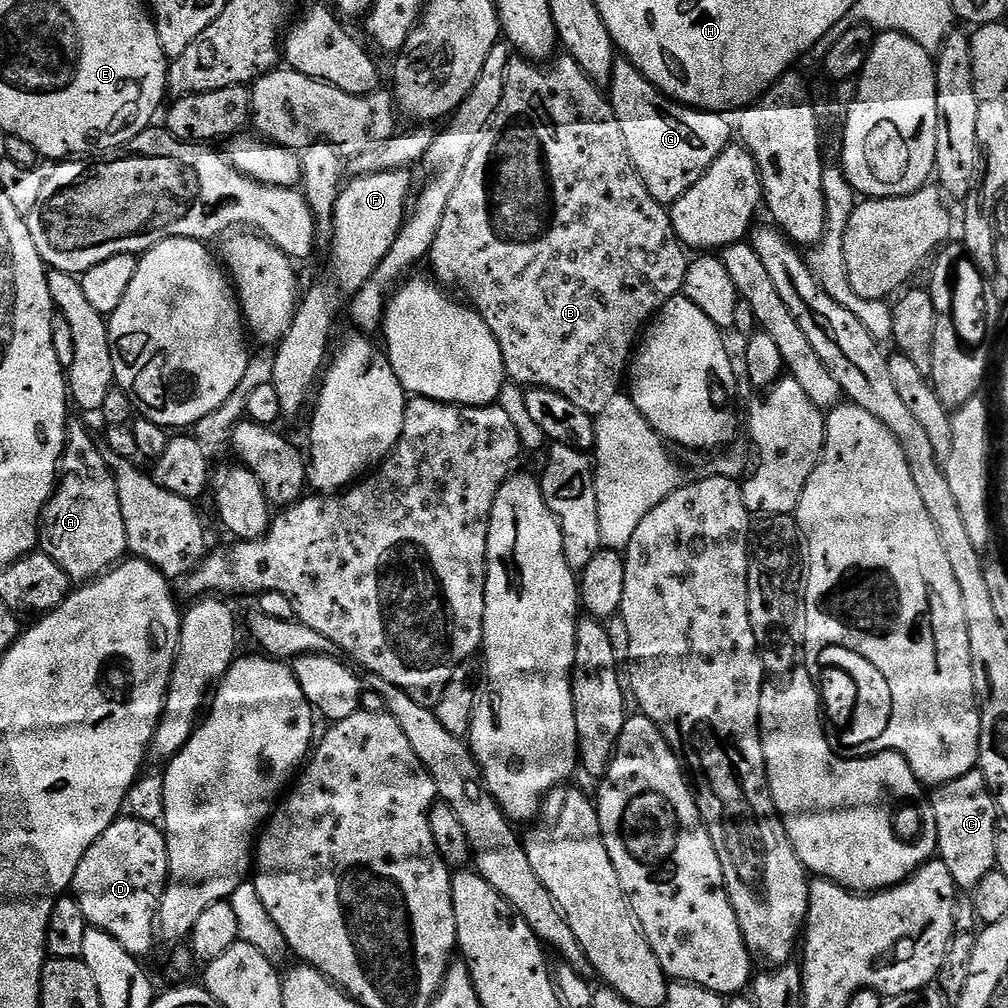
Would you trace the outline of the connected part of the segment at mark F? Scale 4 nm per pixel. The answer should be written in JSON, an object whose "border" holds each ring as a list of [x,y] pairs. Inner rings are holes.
{"border":[[[408,170],[356,174],[341,187],[338,202],[332,208],[328,277],[318,281],[305,296],[303,293],[299,297],[290,330],[286,330],[274,348],[271,383],[278,394],[281,417],[296,416],[307,404],[309,407],[310,397],[330,356],[328,343],[332,340],[332,327],[340,316],[340,307],[343,304],[345,307],[358,294],[358,290],[362,290],[362,286],[371,280],[374,270],[378,270],[382,258],[390,254],[390,246],[402,230],[410,211],[408,195],[412,192],[412,175]]]}

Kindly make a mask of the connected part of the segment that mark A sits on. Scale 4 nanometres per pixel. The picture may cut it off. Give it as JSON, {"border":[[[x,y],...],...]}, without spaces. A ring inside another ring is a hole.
{"border":[[[76,422],[69,423],[62,475],[44,506],[40,544],[73,582],[91,582],[117,567],[129,555],[126,522],[122,522],[110,460],[108,464],[95,438]]]}

